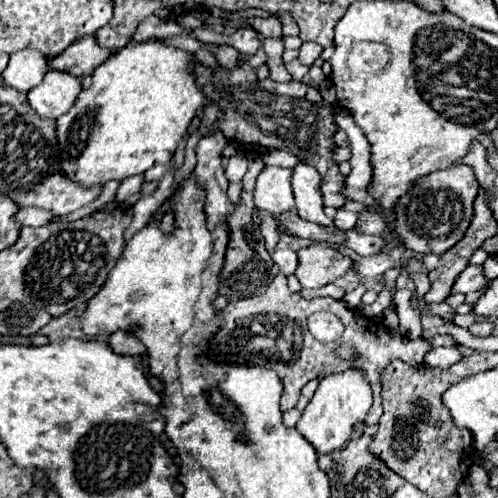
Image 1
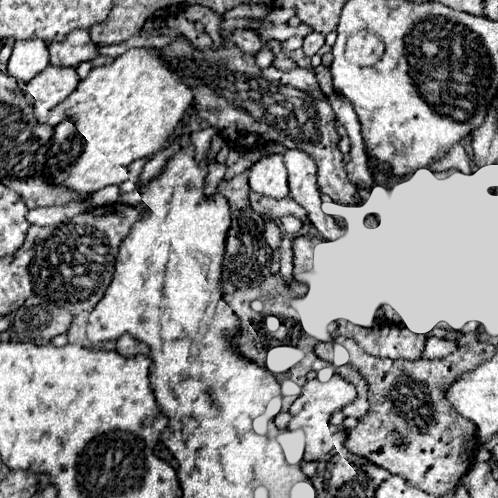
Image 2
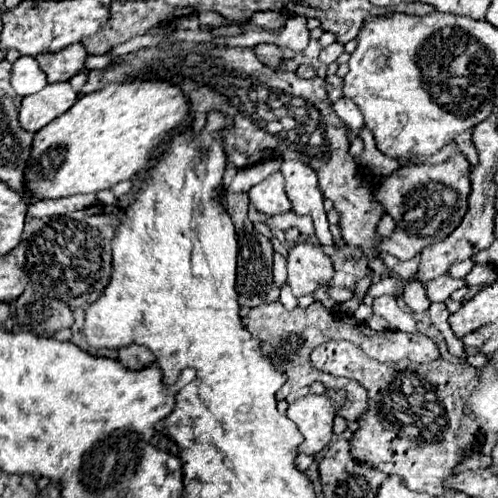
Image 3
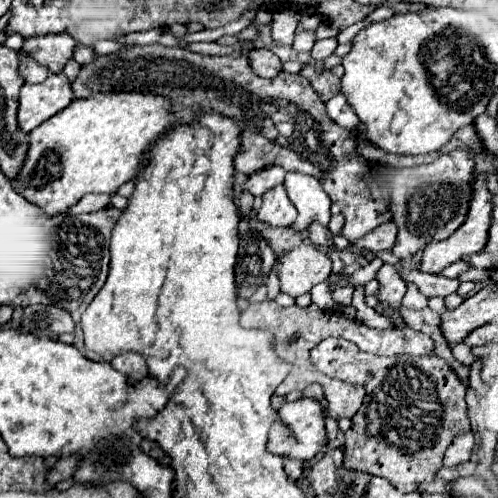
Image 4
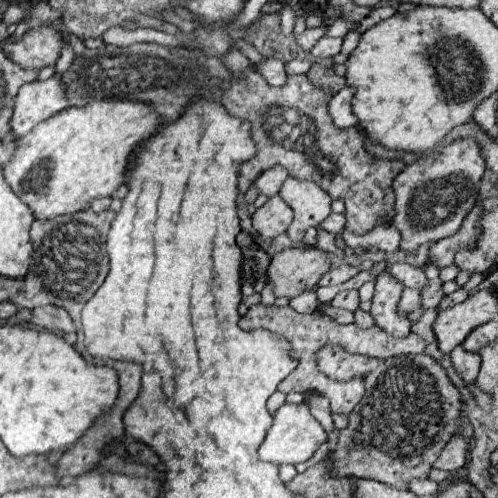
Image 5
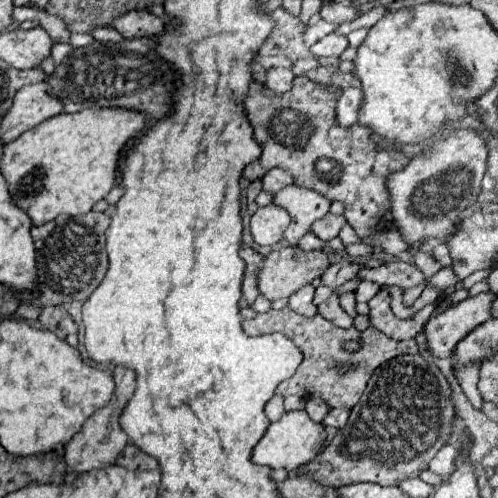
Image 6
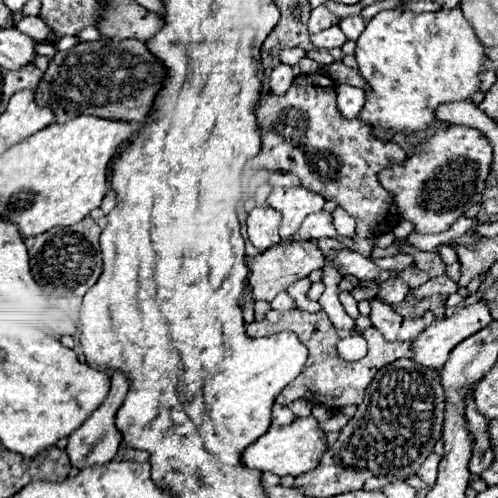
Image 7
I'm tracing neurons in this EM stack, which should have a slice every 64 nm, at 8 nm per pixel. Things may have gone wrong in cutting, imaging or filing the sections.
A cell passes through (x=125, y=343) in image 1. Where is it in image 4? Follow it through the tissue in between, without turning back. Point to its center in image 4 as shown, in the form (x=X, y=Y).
(x=133, y=365)

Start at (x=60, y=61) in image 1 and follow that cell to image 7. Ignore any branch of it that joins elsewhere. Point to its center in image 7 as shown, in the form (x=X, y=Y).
(x=10, y=49)

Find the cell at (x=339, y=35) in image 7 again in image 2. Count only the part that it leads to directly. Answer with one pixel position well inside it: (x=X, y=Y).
(x=315, y=42)

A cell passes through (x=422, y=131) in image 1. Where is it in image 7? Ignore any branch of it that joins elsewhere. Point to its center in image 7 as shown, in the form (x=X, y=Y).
(x=410, y=61)

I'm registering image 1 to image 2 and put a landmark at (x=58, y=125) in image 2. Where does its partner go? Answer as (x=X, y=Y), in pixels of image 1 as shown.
(x=54, y=123)

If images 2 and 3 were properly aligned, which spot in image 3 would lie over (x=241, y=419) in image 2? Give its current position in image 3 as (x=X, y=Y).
(x=244, y=409)

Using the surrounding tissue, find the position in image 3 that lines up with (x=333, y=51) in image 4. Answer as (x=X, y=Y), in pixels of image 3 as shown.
(x=344, y=53)

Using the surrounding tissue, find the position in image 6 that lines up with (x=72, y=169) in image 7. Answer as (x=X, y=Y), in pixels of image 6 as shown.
(x=74, y=160)

